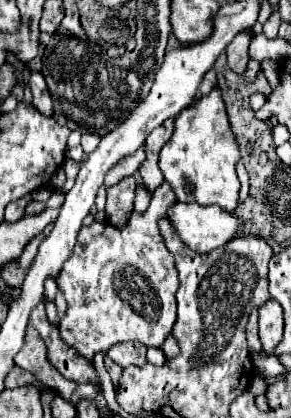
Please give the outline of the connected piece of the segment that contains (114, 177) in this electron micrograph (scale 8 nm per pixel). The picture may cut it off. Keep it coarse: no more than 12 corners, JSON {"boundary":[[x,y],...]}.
{"boundary":[[144,146],[108,170],[106,186],[134,176],[144,162]]}

